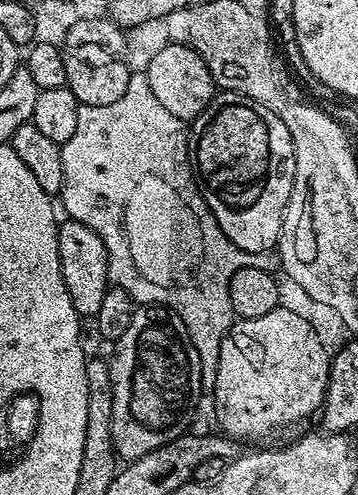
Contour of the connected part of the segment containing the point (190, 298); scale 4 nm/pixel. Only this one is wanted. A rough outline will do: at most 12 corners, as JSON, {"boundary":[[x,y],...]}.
{"boundary":[[132,73],[80,106],[61,210],[183,321],[211,384],[236,321],[188,123]]}

